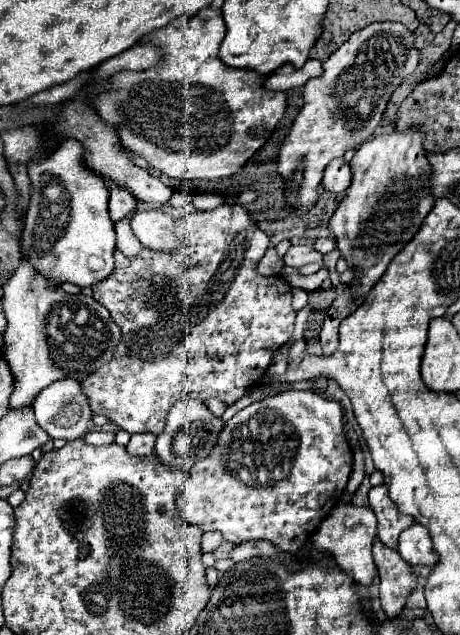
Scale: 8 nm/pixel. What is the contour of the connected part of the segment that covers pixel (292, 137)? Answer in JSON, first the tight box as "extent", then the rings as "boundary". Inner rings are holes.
{"extent":[277,22,421,214],"boundary":[[[373,22],[353,32],[353,36],[323,62],[323,74],[303,86],[303,106],[281,146],[277,168],[287,180],[303,160],[305,176],[299,184],[299,194],[287,188],[287,202],[297,208],[299,214],[315,204],[325,166],[373,136],[393,90],[399,88],[405,78],[413,76],[419,62],[421,52],[415,48],[415,32],[401,22]]]}

